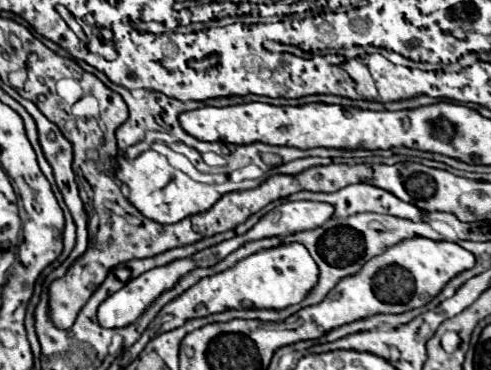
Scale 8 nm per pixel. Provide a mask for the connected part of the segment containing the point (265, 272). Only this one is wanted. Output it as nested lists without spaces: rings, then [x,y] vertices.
[[[301,243],[279,245],[273,249],[249,255],[247,259],[239,261],[235,267],[223,273],[201,279],[197,285],[187,289],[183,295],[167,303],[155,317],[153,327],[157,333],[167,333],[167,331],[181,327],[189,319],[207,317],[207,315],[221,313],[227,309],[241,309],[243,301],[247,309],[281,311],[289,305],[301,303],[309,295],[309,291],[317,285],[317,281],[319,281],[319,267]]]

